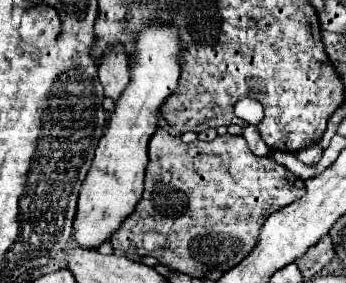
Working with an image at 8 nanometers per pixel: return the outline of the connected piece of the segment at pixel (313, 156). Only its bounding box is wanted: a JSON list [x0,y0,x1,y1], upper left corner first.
[293,145,323,165]

